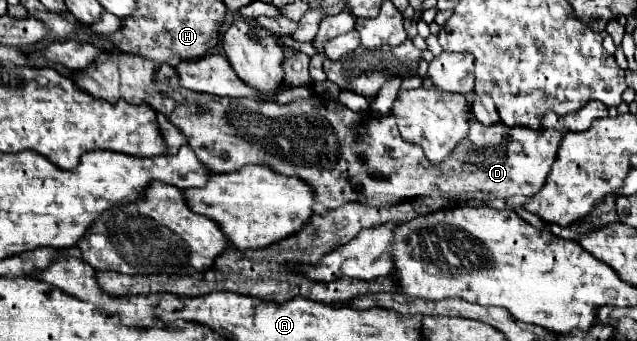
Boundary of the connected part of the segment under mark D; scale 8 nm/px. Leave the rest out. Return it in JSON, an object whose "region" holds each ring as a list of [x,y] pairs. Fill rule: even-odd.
{"region":[[[107,52],[105,56],[97,56],[97,64],[91,64],[85,72],[75,72],[71,76],[75,84],[107,102],[117,102],[119,98],[141,104],[147,102],[153,110],[163,112],[189,140],[189,146],[209,168],[209,172],[235,172],[245,164],[265,164],[271,170],[297,176],[307,182],[313,192],[315,200],[319,200],[327,210],[335,210],[337,202],[363,202],[367,206],[391,206],[407,202],[421,194],[439,194],[445,202],[451,204],[473,204],[473,202],[487,202],[495,198],[511,198],[511,196],[533,196],[543,184],[545,178],[555,162],[555,154],[559,150],[559,142],[565,132],[579,132],[591,126],[595,118],[609,116],[607,106],[601,102],[589,102],[581,112],[557,116],[555,112],[547,112],[541,118],[541,128],[533,132],[531,128],[509,128],[503,122],[493,126],[483,126],[475,118],[471,118],[469,136],[465,144],[457,146],[457,152],[443,160],[441,164],[429,164],[423,149],[415,144],[401,140],[395,126],[395,116],[375,118],[369,114],[357,114],[339,104],[337,100],[329,100],[319,94],[311,94],[305,100],[295,100],[289,104],[277,104],[273,100],[251,100],[251,98],[221,98],[209,96],[203,92],[193,92],[181,88],[177,80],[175,68],[169,64],[157,64],[153,60],[145,60],[133,54],[119,54]]]}

